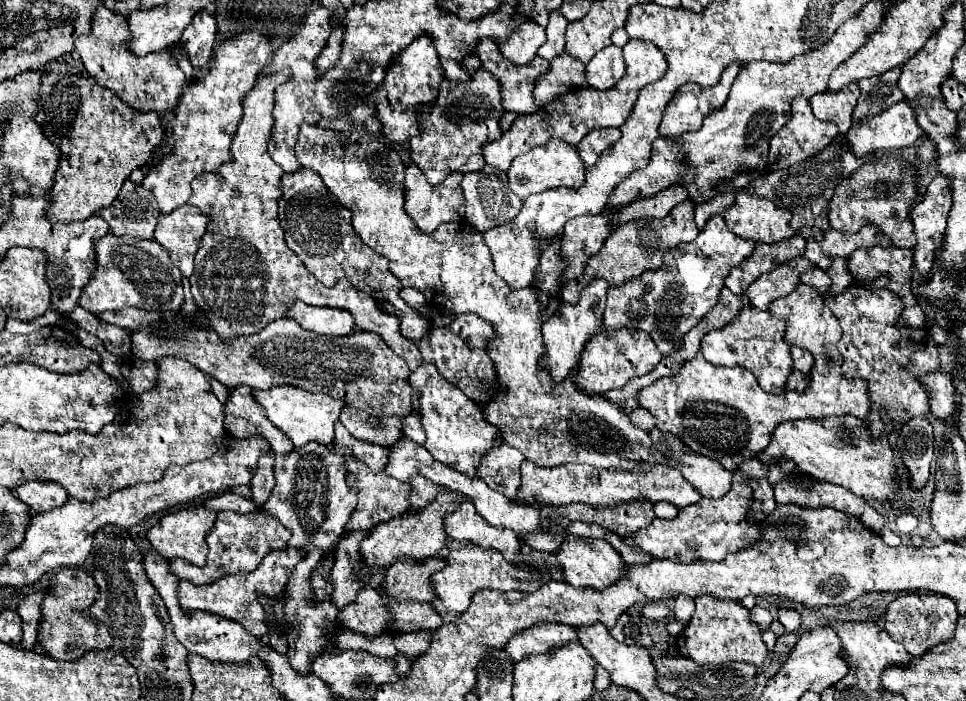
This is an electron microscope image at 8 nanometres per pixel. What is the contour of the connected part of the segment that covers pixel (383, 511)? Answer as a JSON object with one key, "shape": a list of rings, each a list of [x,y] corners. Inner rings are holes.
{"shape":[[[361,462],[349,464],[349,486],[357,488],[357,506],[351,516],[351,520],[345,526],[345,532],[355,532],[355,530],[365,530],[369,532],[375,524],[387,522],[395,516],[401,516],[407,512],[407,494],[411,494],[411,486],[405,482],[399,482],[383,472],[373,472]]]}

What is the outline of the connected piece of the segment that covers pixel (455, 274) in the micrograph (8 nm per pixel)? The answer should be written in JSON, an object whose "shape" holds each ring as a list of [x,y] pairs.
{"shape":[[[301,126],[299,140],[295,146],[297,160],[303,168],[315,170],[325,186],[337,196],[337,200],[347,206],[353,212],[353,228],[361,236],[361,240],[371,246],[375,252],[385,256],[389,260],[391,272],[403,282],[403,288],[415,288],[425,296],[425,302],[431,310],[437,312],[453,312],[453,314],[477,314],[479,318],[487,320],[493,330],[495,338],[487,344],[487,354],[495,362],[501,394],[495,402],[491,402],[485,410],[485,420],[501,430],[503,440],[517,448],[527,460],[535,462],[537,466],[559,466],[569,462],[581,462],[591,464],[595,468],[615,468],[621,466],[625,470],[633,470],[635,462],[645,462],[645,466],[651,466],[655,462],[667,464],[673,468],[679,468],[685,480],[689,480],[701,496],[707,498],[721,498],[729,492],[731,486],[731,472],[723,470],[719,462],[693,452],[689,446],[679,442],[673,434],[663,434],[657,428],[653,428],[653,434],[635,428],[629,418],[611,402],[603,402],[603,398],[589,398],[589,394],[581,394],[581,390],[571,388],[573,384],[567,380],[563,382],[551,382],[551,374],[547,370],[539,370],[539,358],[543,358],[543,338],[541,338],[541,302],[535,296],[533,288],[523,290],[509,290],[507,284],[495,276],[493,262],[489,248],[485,246],[481,234],[477,230],[471,230],[467,222],[449,222],[441,224],[435,232],[427,234],[421,232],[411,218],[407,216],[403,208],[403,162],[397,154],[397,150],[391,144],[377,142],[369,136],[363,138],[363,142],[355,146],[343,148],[339,142],[339,134],[333,130],[323,130],[319,126]]]}

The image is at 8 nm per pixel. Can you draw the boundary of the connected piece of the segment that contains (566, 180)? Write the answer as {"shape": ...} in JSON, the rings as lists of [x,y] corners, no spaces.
{"shape":[[[549,140],[547,144],[537,146],[535,150],[515,158],[511,162],[511,168],[507,170],[507,176],[509,176],[511,190],[519,198],[525,200],[531,194],[539,194],[539,192],[559,188],[559,186],[567,186],[567,184],[569,186],[577,184],[577,188],[583,186],[583,182],[585,182],[585,166],[579,160],[579,156],[577,156],[573,146],[569,146],[567,142],[561,142],[561,140]]]}

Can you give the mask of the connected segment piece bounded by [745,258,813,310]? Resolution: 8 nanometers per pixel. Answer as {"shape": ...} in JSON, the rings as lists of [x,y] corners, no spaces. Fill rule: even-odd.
{"shape":[[[793,258],[791,262],[785,262],[783,266],[777,266],[775,270],[757,278],[747,288],[745,294],[749,296],[749,300],[755,308],[767,310],[769,302],[791,294],[795,290],[795,286],[799,284],[799,274],[805,270],[811,270],[811,268],[813,268],[813,264],[807,262],[805,258]]]}

